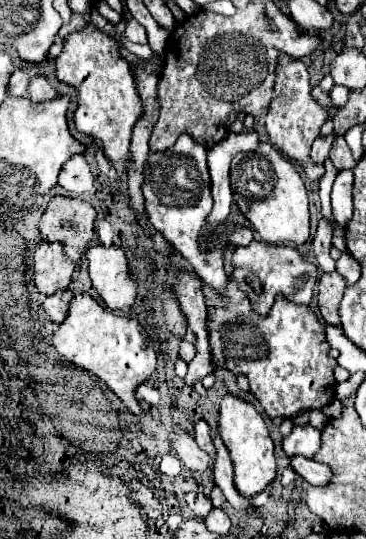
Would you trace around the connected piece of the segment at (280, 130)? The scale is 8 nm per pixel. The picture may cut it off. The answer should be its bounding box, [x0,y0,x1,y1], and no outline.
[265,53,327,181]

